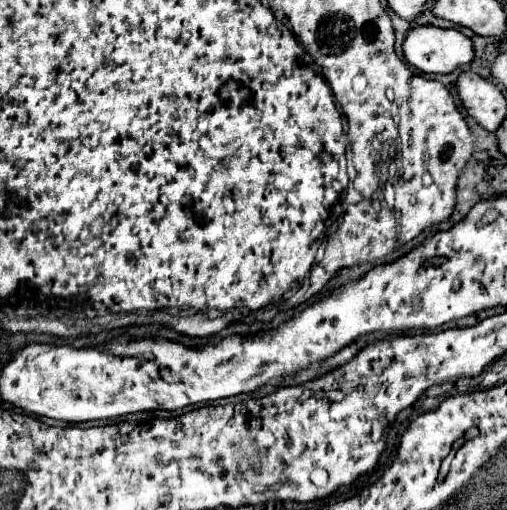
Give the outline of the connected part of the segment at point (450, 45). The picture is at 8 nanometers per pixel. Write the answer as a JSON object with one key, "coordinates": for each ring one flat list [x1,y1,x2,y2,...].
{"coordinates":[[415,26,403,42,403,54,411,66,419,68,421,72,435,74,451,74,455,68,475,60,475,48,469,36,461,34,459,30,443,30,435,26]]}

